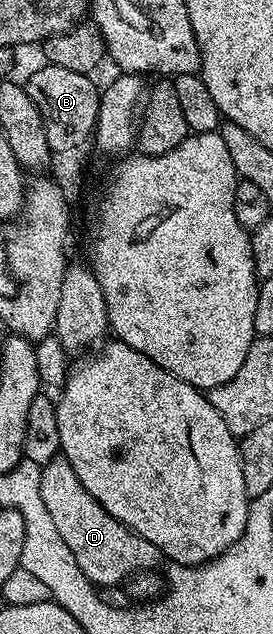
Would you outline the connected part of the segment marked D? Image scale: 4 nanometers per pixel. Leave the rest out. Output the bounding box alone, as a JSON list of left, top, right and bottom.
[39,458,162,588]

